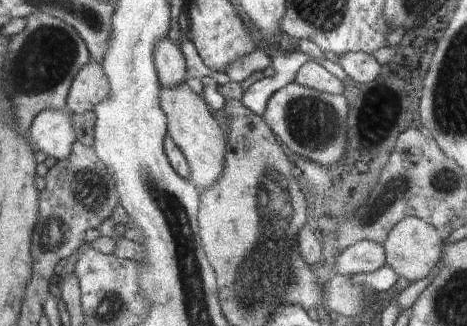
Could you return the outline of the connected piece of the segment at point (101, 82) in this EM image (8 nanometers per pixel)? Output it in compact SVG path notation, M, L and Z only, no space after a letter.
M94 59L80 70L71 89L70 111L83 114L95 110L110 94L111 84L101 63Z

